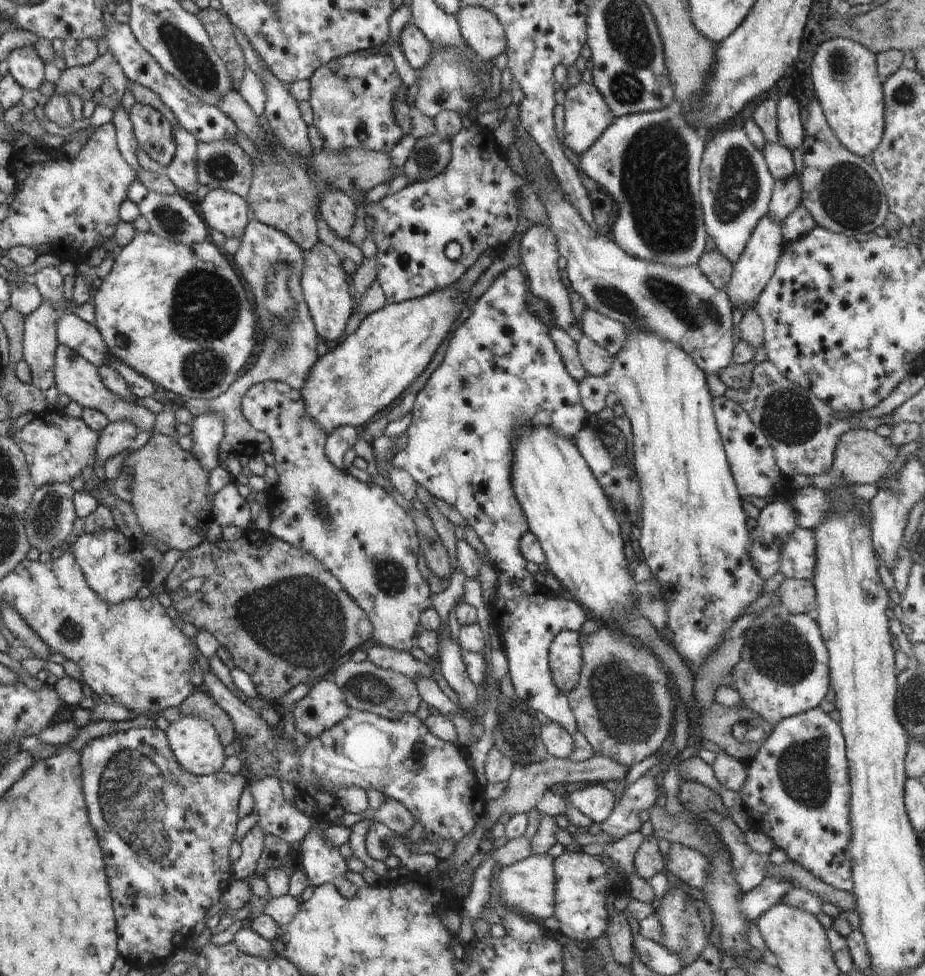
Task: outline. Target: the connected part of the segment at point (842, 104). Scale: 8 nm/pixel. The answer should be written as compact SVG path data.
M838 36L820 43L811 63L814 94L836 138L853 155L869 155L881 143L885 127L884 95L876 55L863 44Z

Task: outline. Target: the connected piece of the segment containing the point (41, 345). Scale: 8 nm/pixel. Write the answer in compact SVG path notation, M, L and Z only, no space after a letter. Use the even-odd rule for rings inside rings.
M43 298L36 310L25 320L23 359L31 370L31 384L38 390L56 387L55 350L58 348L57 322L66 314L64 309Z

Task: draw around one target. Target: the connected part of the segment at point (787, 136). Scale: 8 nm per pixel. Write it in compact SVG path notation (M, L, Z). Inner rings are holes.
M783 94L777 101L777 127L789 150L803 143L804 125L800 119L800 105L792 95Z

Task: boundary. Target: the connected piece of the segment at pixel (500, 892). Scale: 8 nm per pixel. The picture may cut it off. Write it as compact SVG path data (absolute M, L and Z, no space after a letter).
M548 853L530 855L524 860L502 868L502 872L495 882L494 875L491 881L494 886L494 899L500 898L506 909L524 913L538 922L543 922L550 916L555 916L555 872L554 859Z

